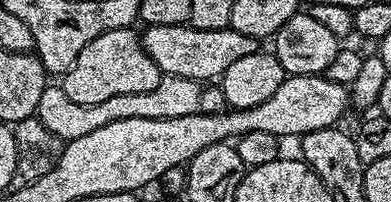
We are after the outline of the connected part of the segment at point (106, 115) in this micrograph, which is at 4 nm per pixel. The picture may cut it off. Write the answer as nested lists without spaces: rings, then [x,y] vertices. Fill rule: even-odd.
[[[163,75],[160,86],[156,90],[148,90],[148,94],[119,94],[117,98],[107,98],[105,102],[96,102],[92,106],[80,106],[80,102],[72,102],[68,94],[64,94],[61,86],[48,86],[44,94],[40,94],[40,106],[36,119],[44,122],[52,134],[59,136],[64,142],[84,138],[84,134],[92,134],[92,130],[100,130],[100,126],[108,126],[108,122],[120,122],[120,118],[184,118],[198,111],[203,85],[192,78]]]

